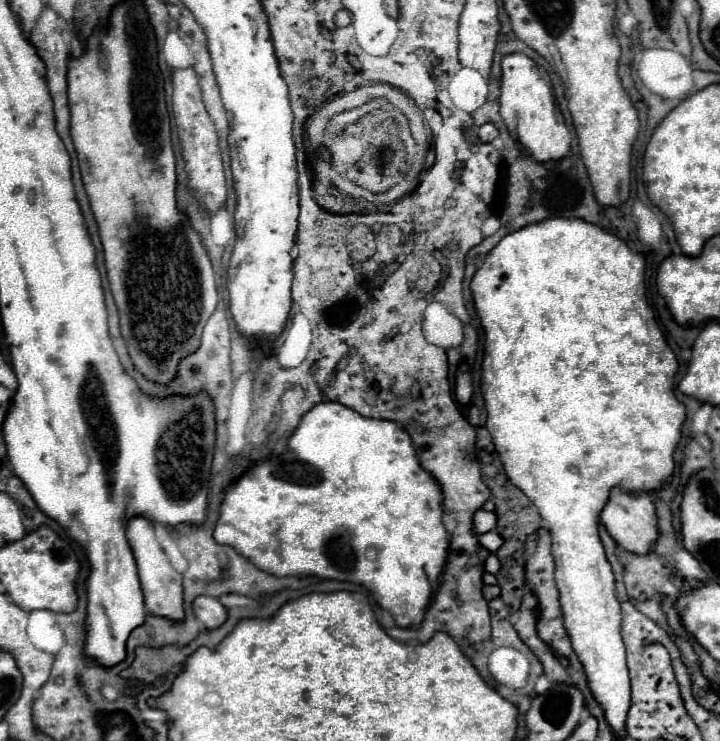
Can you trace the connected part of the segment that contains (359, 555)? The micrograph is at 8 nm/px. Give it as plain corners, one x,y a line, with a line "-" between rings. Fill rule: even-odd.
333,401
319,403
303,415
301,423
297,425
297,429
293,431
293,435
289,439
287,449
281,453
279,459
269,457
267,461
257,463
253,469
249,469
245,475
241,475
235,483
231,483
227,487
227,493
225,493
225,499
221,505
221,519
217,521
213,537
221,545
235,547
243,557
247,557
261,571
267,571
267,573
277,575
277,577
313,575
313,577
321,577
321,579
335,579
335,581
347,581
347,583
363,585
375,595
375,601
379,603
379,607
383,607
383,609
399,607
397,613
405,611
401,615
393,615
395,623
403,629
419,625
423,621
425,611
427,611
431,597
433,597
433,583
431,583
429,573
427,573
427,563
429,561
445,561
447,549
449,549
449,533
443,525
441,487
437,487
435,477
419,465
419,459
417,459
417,453
415,453
415,447
411,443
409,433
393,421
367,419
367,417
361,417
357,411
353,411
341,403
333,403

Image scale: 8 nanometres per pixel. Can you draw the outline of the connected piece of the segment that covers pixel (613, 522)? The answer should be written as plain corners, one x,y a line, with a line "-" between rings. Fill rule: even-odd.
613,489
609,503
601,511
601,523
605,523
609,535
617,541
619,549
633,551
635,555
647,555
649,547
657,543
657,509
649,495
629,495
621,489

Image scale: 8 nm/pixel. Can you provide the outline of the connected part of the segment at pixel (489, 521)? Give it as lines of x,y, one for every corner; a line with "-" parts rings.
479,509
473,517
473,529
475,533
487,533
487,531
493,531
497,527
497,515
493,511
485,511
485,509

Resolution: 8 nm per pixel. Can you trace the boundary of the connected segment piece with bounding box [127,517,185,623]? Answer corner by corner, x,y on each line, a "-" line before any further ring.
135,517
127,525
127,539
131,543
133,555
137,559
139,567
139,579
141,589
145,595
145,607
149,615
163,617
167,621
185,621
185,609
183,609
183,587
181,587
181,575
171,567
167,555
163,553
161,545
157,543
153,525
145,517

